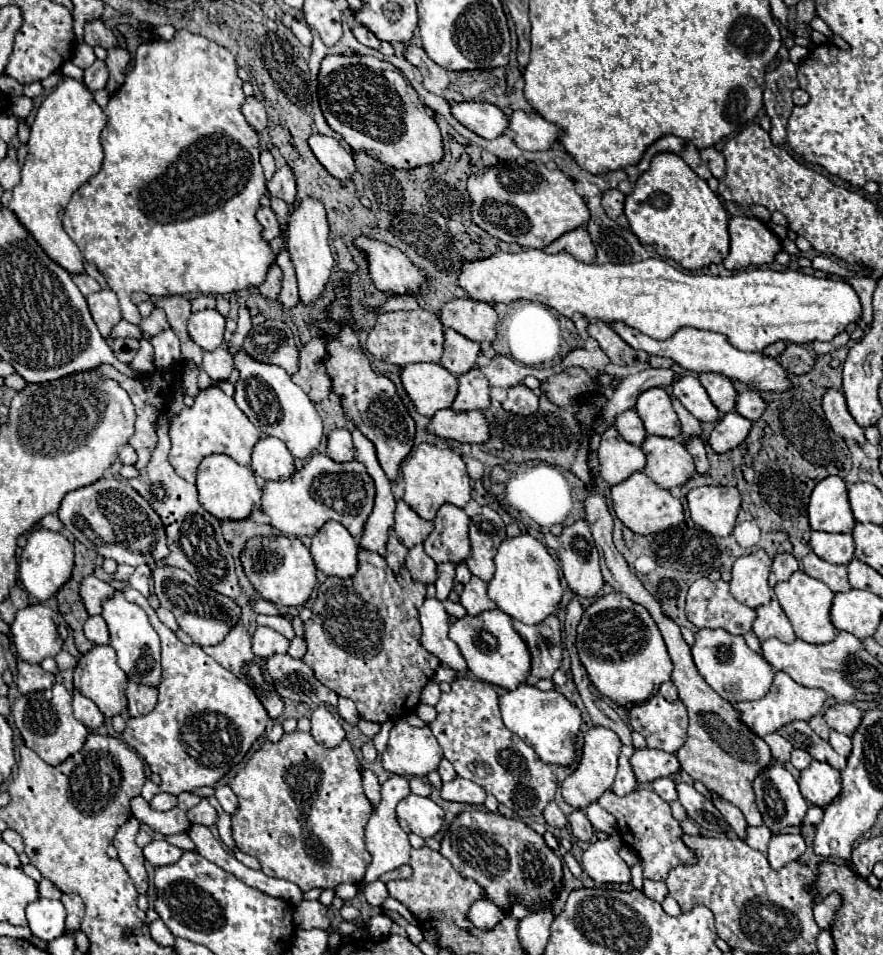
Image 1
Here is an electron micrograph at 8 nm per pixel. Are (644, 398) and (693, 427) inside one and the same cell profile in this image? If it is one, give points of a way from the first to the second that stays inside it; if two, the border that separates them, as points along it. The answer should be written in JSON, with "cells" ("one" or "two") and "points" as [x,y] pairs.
{"cells":"two","points":[[672,396],[673,407],[675,408],[679,421],[682,425],[682,433],[680,438]]}

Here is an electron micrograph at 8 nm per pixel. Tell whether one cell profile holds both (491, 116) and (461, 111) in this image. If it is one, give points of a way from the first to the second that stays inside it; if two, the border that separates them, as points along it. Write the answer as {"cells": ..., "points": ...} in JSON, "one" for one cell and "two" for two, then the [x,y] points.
{"cells":"one","points":[[476,114]]}

